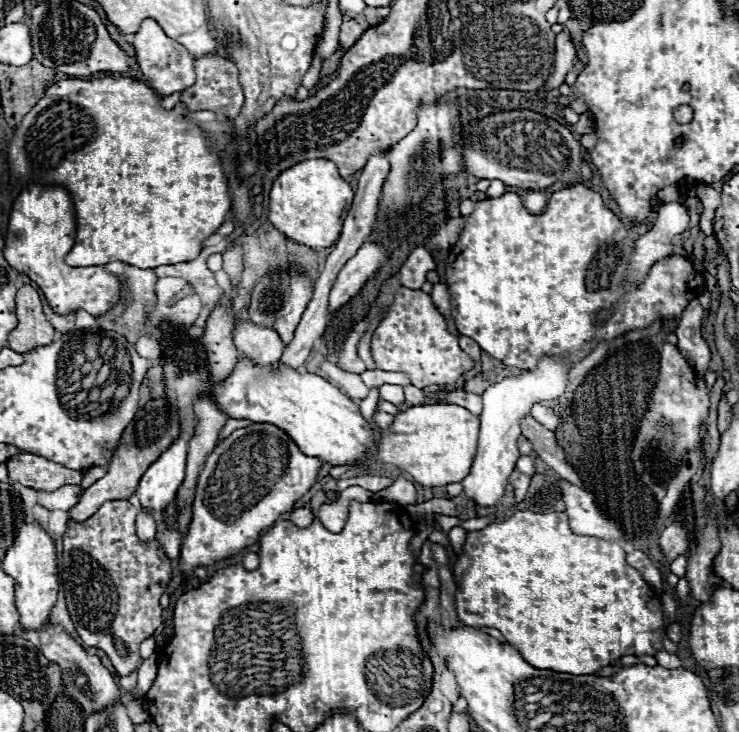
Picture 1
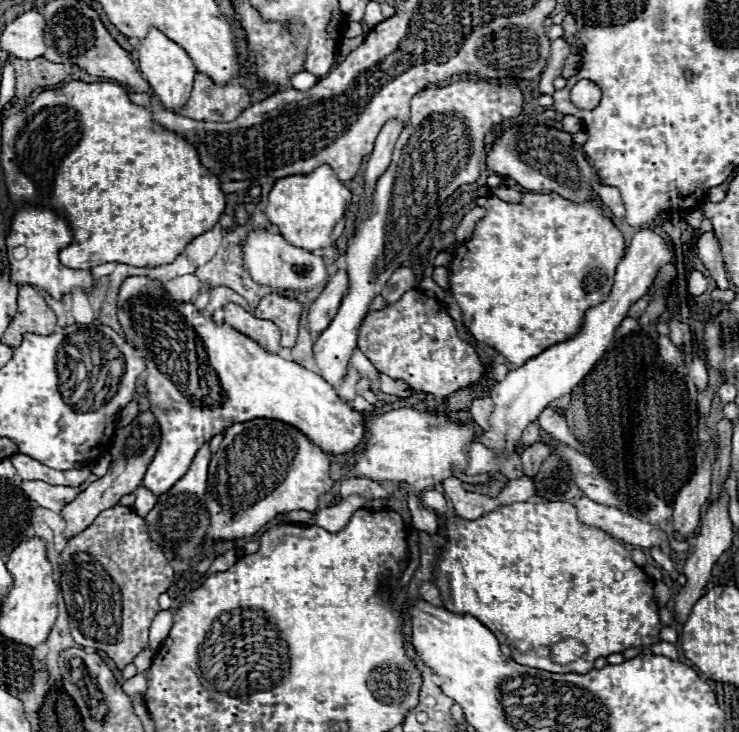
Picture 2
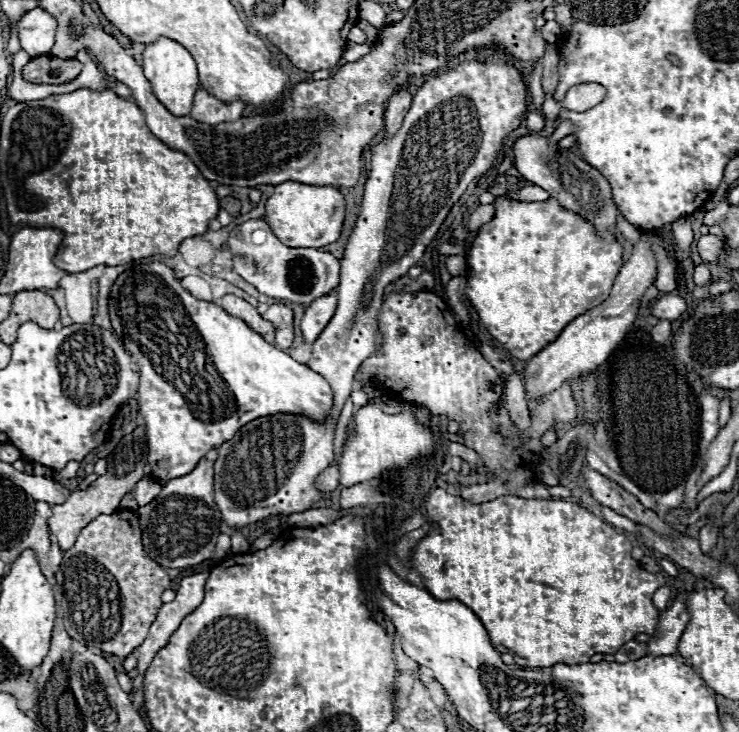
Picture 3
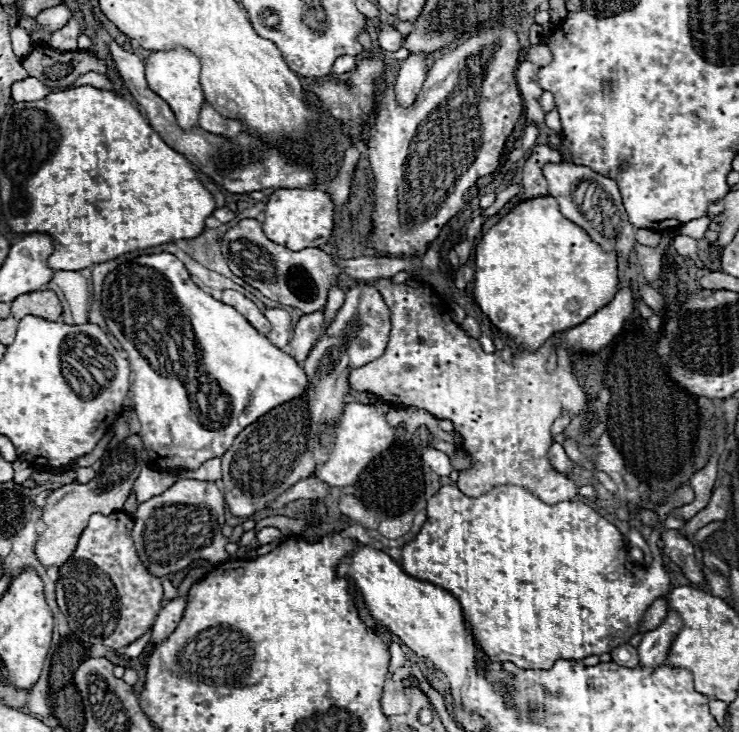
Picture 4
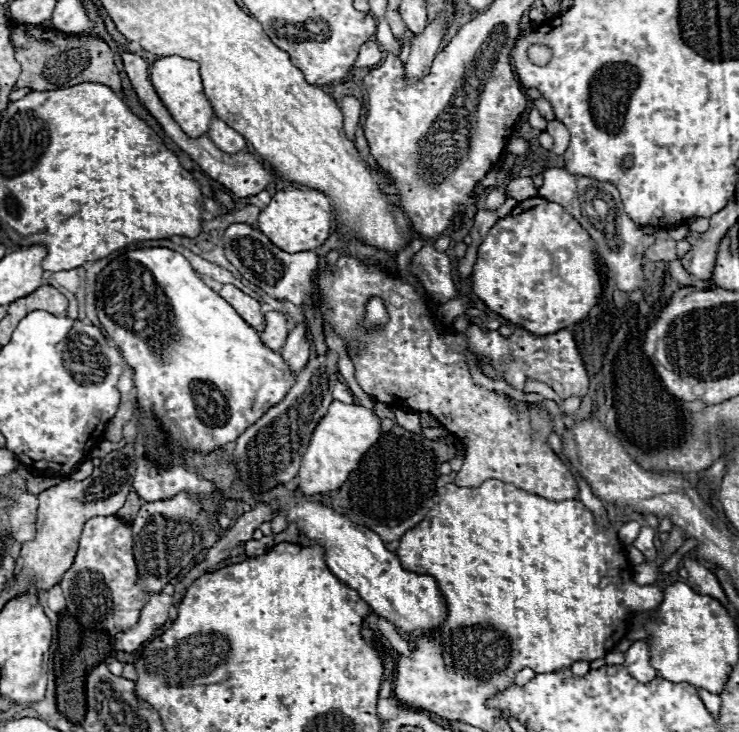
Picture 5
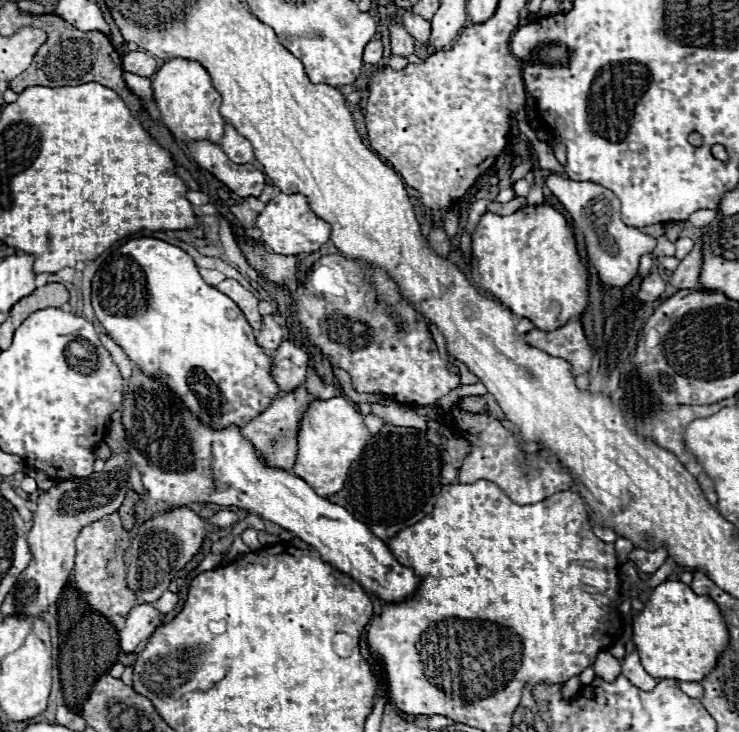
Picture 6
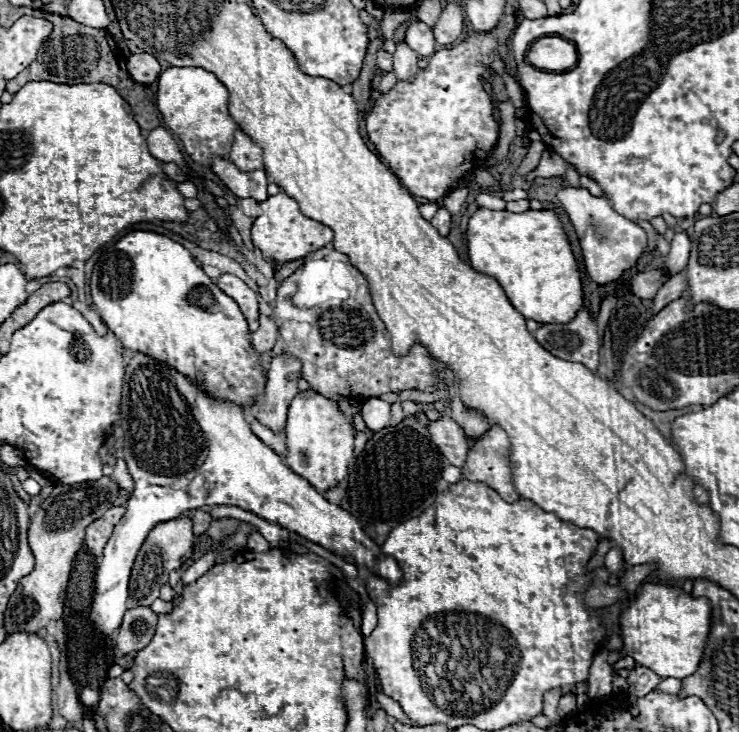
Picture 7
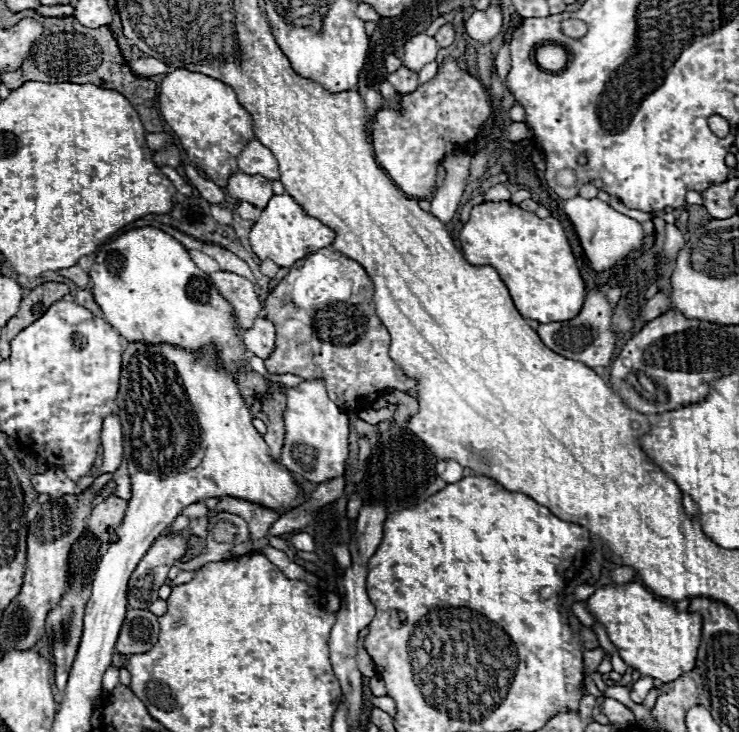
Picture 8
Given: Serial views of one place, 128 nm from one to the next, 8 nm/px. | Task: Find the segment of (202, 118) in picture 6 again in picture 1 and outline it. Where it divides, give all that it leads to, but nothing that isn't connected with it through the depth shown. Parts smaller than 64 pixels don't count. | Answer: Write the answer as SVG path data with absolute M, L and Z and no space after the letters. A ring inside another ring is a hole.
M146 18L140 24L140 30L132 36L132 46L136 50L136 62L140 66L140 72L160 96L184 92L184 88L190 88L194 84L194 56L182 44L168 38L156 20Z

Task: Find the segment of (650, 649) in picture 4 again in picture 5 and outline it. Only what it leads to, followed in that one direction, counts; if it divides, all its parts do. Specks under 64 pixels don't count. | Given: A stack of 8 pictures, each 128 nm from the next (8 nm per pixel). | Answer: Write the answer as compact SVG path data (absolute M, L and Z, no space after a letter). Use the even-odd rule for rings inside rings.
M638 640L626 650L624 666L640 682L650 682L650 680L656 678L656 670L650 664L650 644L648 644L648 640Z

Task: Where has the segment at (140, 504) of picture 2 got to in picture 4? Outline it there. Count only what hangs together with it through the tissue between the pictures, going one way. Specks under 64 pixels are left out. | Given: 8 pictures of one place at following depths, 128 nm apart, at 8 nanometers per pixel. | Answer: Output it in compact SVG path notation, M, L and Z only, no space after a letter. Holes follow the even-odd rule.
M144 466L134 484L134 494L136 494L138 502L146 502L152 496L158 496L160 492L168 490L178 480L178 476L180 476L180 472L156 472L156 470L150 470L148 466Z

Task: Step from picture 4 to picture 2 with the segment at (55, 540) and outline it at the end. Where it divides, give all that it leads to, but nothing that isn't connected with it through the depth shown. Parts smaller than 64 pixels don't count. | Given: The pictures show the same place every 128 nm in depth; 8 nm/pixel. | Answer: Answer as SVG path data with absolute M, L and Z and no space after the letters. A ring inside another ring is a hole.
M152 410L148 412L142 412L138 414L132 424L124 426L124 428L118 428L116 434L114 434L114 442L112 442L112 462L110 462L110 468L106 472L106 476L102 476L100 480L92 482L84 492L80 492L76 496L74 502L66 504L62 508L62 516L66 520L66 530L64 530L64 536L66 538L72 538L74 534L86 530L92 520L104 510L104 508L110 508L112 504L118 504L118 500L126 494L132 494L134 488L140 486L142 478L144 478L144 472L148 468L148 464L152 462L156 450L158 450L158 444L160 444L160 426L152 414Z

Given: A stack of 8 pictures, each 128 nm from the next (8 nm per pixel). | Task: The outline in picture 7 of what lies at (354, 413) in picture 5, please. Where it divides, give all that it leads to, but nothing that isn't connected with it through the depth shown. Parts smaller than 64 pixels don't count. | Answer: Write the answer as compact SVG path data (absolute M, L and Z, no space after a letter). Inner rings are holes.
M298 392L290 404L286 424L286 464L300 476L304 476L316 490L328 490L338 486L346 474L348 464L354 458L354 424L340 412L338 402L324 398L318 392Z

